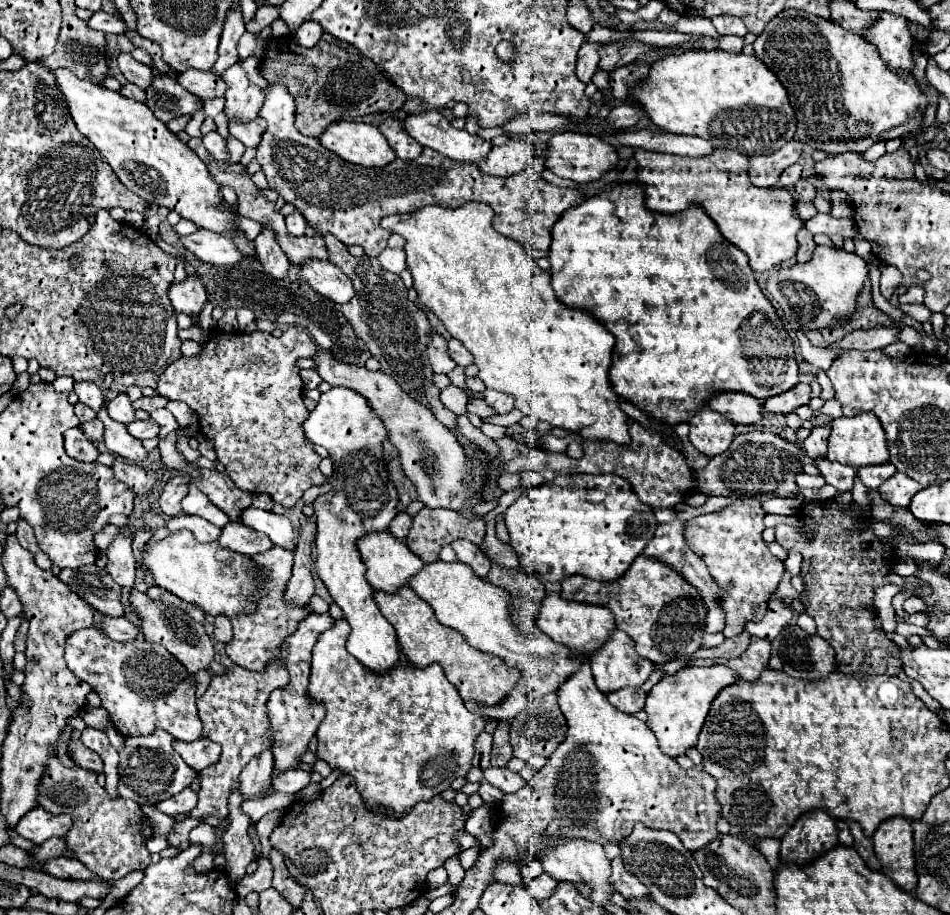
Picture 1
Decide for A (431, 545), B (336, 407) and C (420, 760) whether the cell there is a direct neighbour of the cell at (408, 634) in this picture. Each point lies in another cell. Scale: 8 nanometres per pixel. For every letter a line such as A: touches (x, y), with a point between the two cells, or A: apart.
A: apart
B: touches (386, 619)
C: touches (444, 675)

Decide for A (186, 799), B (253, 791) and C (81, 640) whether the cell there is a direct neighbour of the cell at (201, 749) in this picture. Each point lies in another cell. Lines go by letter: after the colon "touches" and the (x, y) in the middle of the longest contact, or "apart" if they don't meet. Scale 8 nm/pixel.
A: apart
B: apart
C: touches (187, 741)

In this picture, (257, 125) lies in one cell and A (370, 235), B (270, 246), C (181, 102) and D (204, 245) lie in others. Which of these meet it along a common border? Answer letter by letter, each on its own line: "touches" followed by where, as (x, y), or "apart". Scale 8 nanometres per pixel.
A: touches (264, 130)
B: apart
C: apart
D: apart

